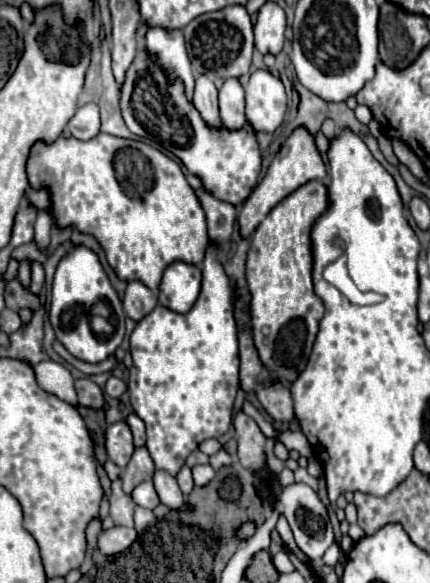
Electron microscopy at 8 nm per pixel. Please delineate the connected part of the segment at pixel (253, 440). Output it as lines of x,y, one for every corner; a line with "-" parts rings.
238,411
234,415
234,429
238,437
238,459
240,465
244,465
248,471
256,471
264,467
264,433
256,425
252,417
248,417
244,411

